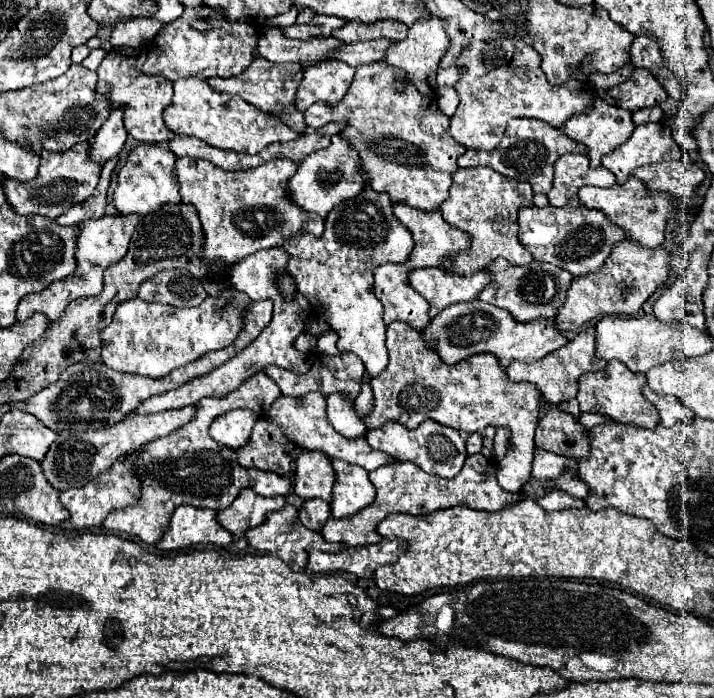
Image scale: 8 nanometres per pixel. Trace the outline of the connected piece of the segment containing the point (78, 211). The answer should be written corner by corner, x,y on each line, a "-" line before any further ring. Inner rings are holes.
110,159
108,163
102,165
100,169
100,181
92,193
92,197
88,197
86,201
82,201
80,205
74,205
68,213
70,215
62,215
58,217
56,221
60,225
72,225
72,223
80,223
84,219
96,219
96,217
102,217
104,215
104,209
106,209
106,189
108,189
108,183
110,183
110,173
112,169
116,167
116,159

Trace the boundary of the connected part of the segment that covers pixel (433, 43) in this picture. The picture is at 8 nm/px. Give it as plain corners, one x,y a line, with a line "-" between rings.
422,17
420,21
416,21
410,29
404,41
392,43
388,47
388,53
384,55
384,63
402,69
404,71
404,81
412,83
422,95
432,97
438,89
436,85
436,69
438,69
438,61
442,59
442,55
448,49
448,35
446,35
446,23
440,21
438,17

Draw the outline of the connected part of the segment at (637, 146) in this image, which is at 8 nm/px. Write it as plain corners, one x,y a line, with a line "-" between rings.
660,123
638,125
630,139
602,157
602,165
616,175
616,183
624,183
636,167
682,159
682,151
672,137
672,129

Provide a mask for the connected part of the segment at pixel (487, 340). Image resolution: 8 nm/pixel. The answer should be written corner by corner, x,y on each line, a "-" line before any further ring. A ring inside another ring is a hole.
480,299
450,305
428,323
422,335
426,339
426,345
436,349
440,359
448,365
456,365
458,361
478,353
492,353
494,357
498,357
502,367
508,367
516,359
534,363
568,343
568,339
554,327
554,319
534,319
528,323
518,323
512,321
512,315
506,309
488,305

